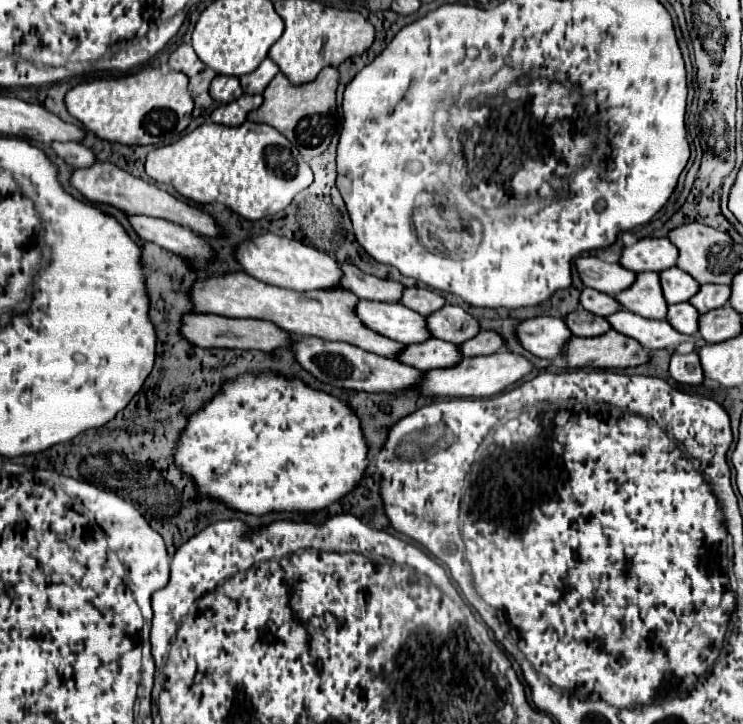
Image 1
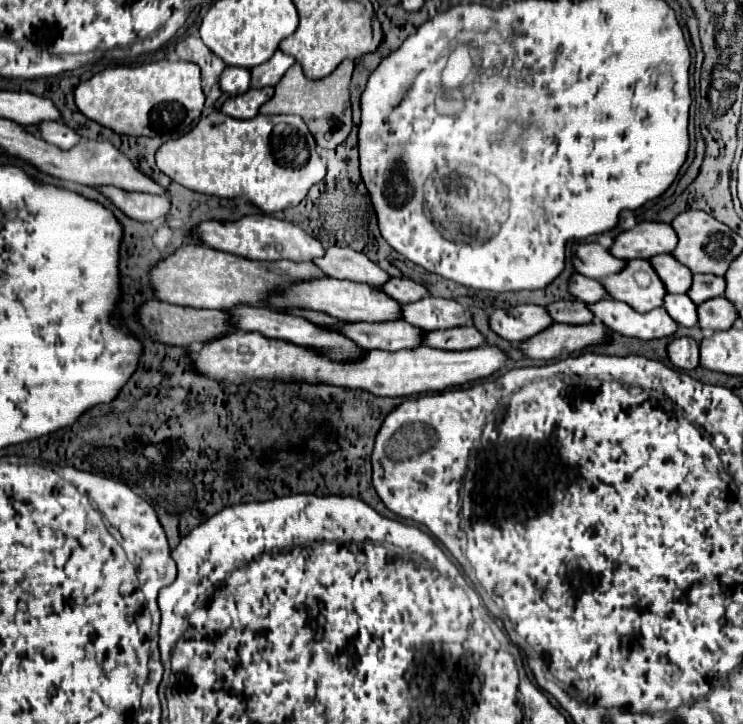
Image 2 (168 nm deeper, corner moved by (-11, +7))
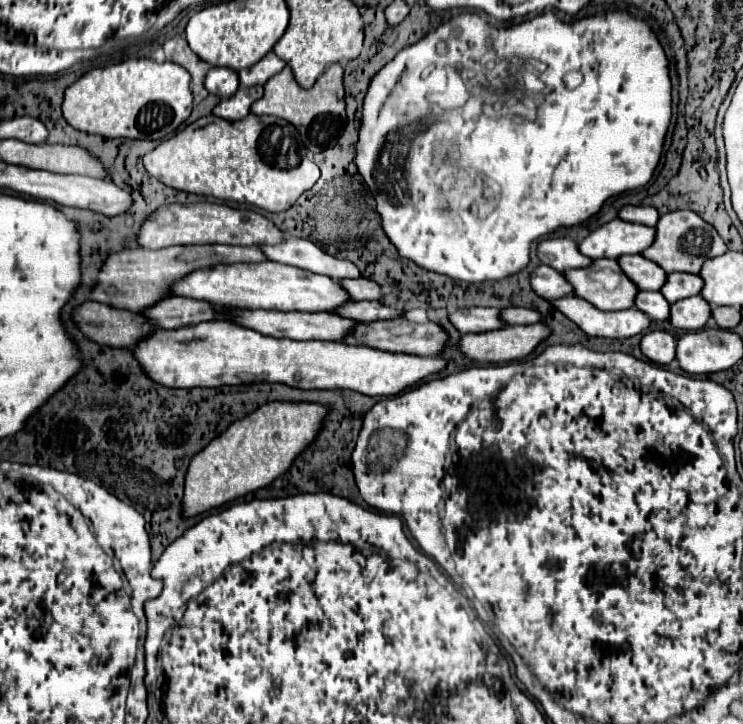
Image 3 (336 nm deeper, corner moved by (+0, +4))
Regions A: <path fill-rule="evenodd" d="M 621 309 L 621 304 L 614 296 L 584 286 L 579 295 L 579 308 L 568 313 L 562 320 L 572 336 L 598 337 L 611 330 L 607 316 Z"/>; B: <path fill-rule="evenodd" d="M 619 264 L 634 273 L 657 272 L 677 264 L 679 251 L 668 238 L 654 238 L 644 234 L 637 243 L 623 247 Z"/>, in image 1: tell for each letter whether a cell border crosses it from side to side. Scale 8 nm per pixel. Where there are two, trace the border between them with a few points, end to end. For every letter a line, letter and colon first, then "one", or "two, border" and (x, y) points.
A: two, border (579, 306), (592, 312), (605, 318)
B: one

